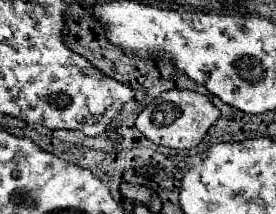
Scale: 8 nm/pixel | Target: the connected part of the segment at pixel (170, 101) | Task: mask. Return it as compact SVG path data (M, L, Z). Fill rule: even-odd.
M174 89L152 99L148 107L138 115L136 127L142 135L146 135L156 145L164 145L172 149L192 149L204 139L206 131L212 127L212 123L218 117L220 117L220 111L212 105L212 101L206 95Z

